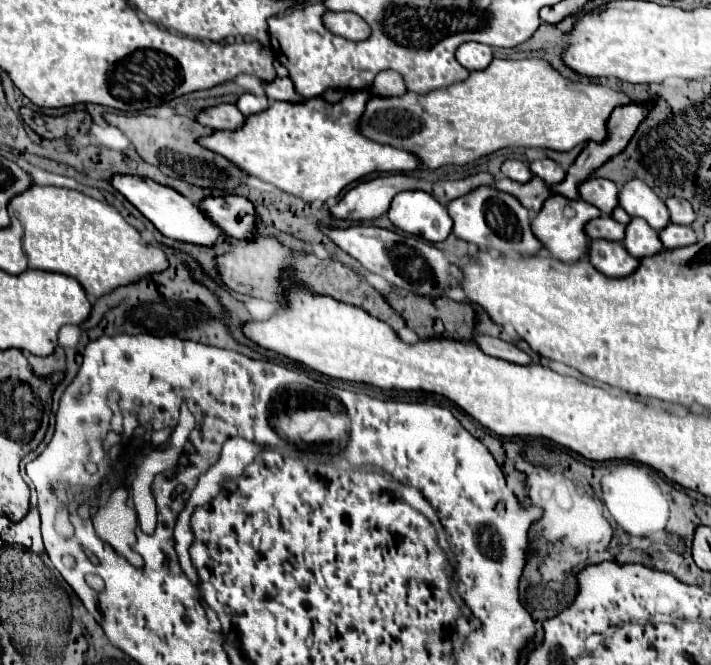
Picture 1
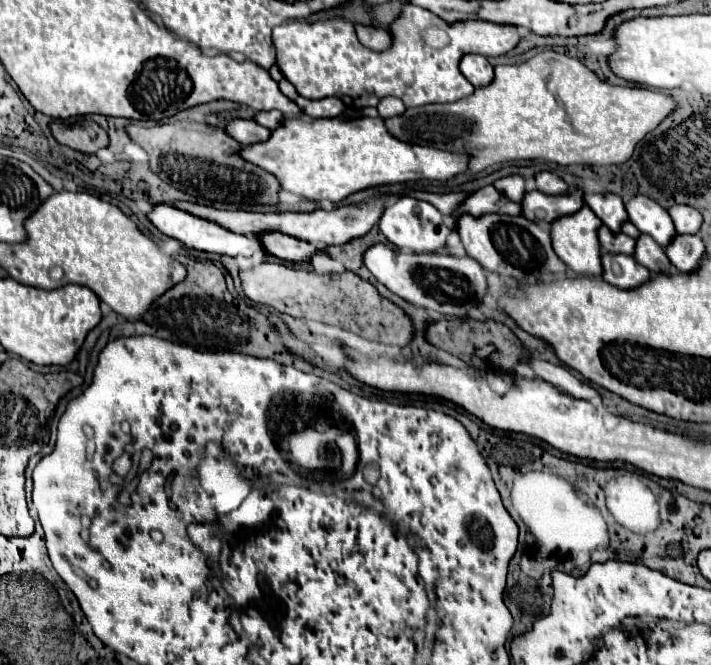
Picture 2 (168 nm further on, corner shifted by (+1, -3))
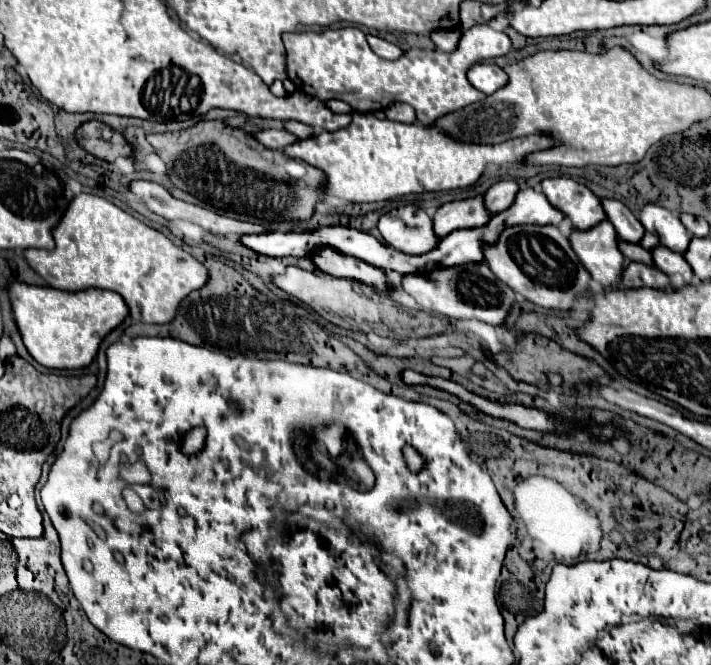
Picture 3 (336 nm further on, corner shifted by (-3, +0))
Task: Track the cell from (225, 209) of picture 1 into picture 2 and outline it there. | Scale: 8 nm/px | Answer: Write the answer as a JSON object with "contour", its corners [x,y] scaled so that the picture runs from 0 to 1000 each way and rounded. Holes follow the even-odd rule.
{"contour":[[[373,350],[364,356],[364,362],[370,365],[370,371],[376,371],[376,377],[381,377],[381,383],[409,392],[409,395],[437,392],[440,383],[457,380],[454,374],[449,374],[432,362],[421,362],[415,356],[398,353],[398,350]]]}

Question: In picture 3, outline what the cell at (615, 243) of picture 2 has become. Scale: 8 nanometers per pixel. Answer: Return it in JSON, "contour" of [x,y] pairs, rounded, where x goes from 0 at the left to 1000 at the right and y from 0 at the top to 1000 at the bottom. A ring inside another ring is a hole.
{"contour":[[[871,361],[871,376],[885,394],[904,394],[904,397],[916,400],[916,382],[902,367],[887,367],[879,361]]]}

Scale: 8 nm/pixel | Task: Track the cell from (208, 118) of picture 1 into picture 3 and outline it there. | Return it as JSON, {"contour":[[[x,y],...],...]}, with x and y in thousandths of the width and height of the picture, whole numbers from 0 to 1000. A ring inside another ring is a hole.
{"contour":[[[384,192],[359,198],[359,208],[361,208],[370,220],[376,220],[376,223],[381,223],[381,226],[395,226],[395,223],[401,223],[404,217],[409,217],[409,214],[418,211],[418,208],[415,208],[412,202],[406,202],[404,195],[384,195]]]}

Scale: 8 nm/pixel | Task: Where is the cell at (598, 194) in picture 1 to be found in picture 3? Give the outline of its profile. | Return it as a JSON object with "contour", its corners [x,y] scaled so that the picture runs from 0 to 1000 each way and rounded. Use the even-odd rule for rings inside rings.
{"contour":[[[848,298],[845,310],[857,328],[857,334],[865,340],[868,352],[873,361],[890,361],[899,364],[907,352],[904,337],[893,328],[893,322],[873,304],[865,298]]]}

